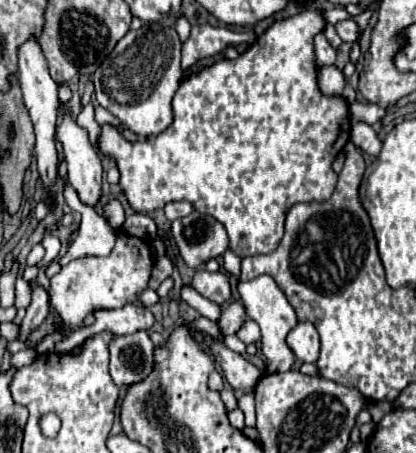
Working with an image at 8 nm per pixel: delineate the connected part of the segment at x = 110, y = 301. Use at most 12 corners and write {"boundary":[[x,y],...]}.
{"boundary":[[118,233],[108,257],[62,267],[48,287],[60,331],[138,301],[150,241]]}

